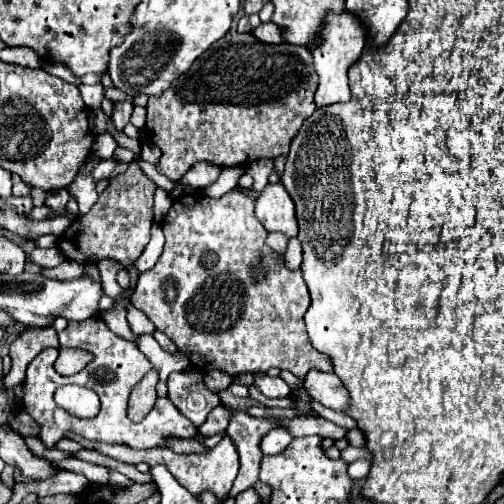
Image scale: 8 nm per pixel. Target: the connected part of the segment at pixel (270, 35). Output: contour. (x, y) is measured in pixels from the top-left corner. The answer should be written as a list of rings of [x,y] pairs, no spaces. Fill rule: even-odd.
[[[263,22],[263,24],[259,24],[257,28],[251,30],[251,34],[255,34],[257,40],[261,40],[261,42],[265,42],[265,44],[281,44],[281,42],[283,42],[281,28],[279,28],[279,26],[275,28],[273,22]]]

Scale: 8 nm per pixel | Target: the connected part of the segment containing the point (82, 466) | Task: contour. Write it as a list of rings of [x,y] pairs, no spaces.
[[[67,458],[67,460],[59,460],[53,464],[57,470],[73,470],[73,472],[81,472],[85,474],[85,478],[89,482],[95,484],[105,484],[109,480],[109,470],[105,466],[97,466],[91,462],[83,462],[77,458]]]

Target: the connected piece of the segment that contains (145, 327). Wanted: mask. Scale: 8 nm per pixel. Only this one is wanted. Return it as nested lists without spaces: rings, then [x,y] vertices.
[[[129,306],[127,320],[129,320],[129,326],[131,326],[131,332],[133,332],[133,334],[153,334],[153,332],[155,332],[153,322],[147,320],[147,318],[143,316],[143,312],[139,312],[137,308],[131,308],[131,306]]]

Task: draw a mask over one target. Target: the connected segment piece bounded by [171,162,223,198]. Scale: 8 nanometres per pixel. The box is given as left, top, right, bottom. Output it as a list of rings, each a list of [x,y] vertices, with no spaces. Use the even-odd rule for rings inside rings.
[[[201,162],[201,164],[197,164],[195,168],[191,168],[191,170],[189,170],[181,180],[179,180],[177,188],[175,188],[171,194],[173,194],[175,198],[177,198],[177,196],[181,196],[181,194],[183,194],[183,186],[205,188],[205,186],[213,184],[213,182],[219,178],[221,170],[223,170],[223,168],[219,168],[219,166],[215,166],[215,164]]]

